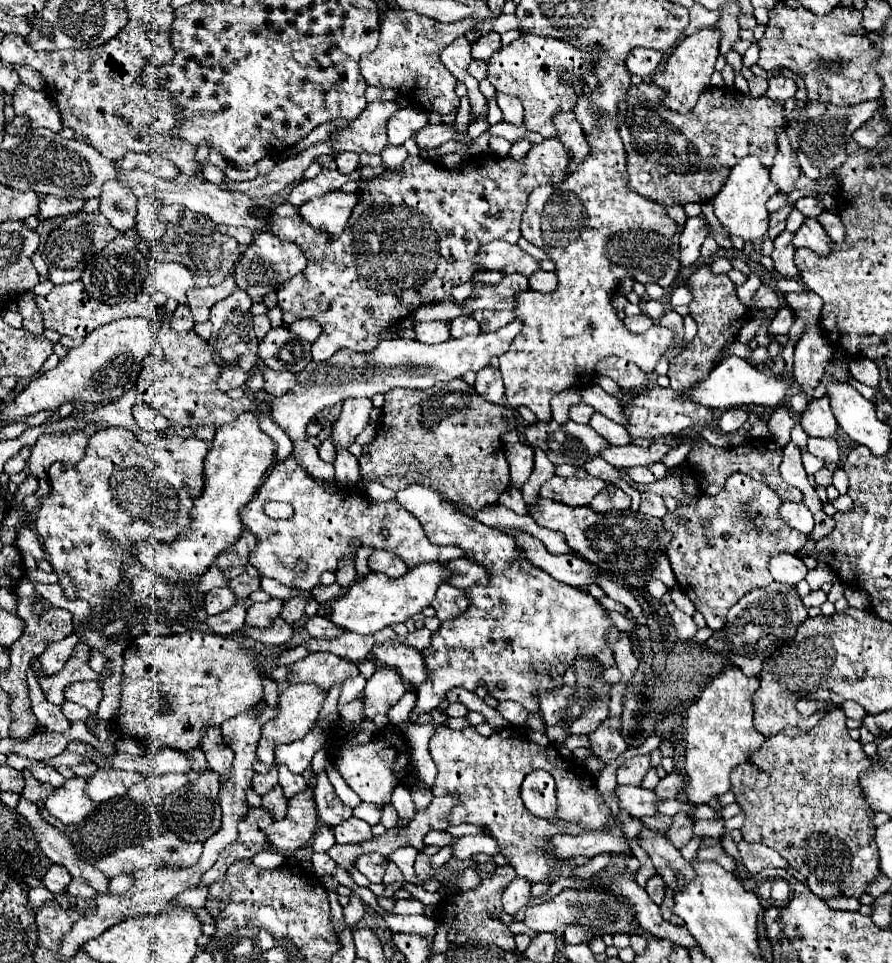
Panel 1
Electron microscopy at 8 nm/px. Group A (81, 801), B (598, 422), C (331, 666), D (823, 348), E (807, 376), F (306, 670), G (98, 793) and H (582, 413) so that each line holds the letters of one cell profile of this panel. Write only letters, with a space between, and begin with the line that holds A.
A
B
C F
D E
G
H

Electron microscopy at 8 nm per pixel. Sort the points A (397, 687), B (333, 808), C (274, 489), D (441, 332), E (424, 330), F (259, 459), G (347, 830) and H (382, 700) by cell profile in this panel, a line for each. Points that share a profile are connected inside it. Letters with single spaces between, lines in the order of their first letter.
A H
B
C
D E
F
G

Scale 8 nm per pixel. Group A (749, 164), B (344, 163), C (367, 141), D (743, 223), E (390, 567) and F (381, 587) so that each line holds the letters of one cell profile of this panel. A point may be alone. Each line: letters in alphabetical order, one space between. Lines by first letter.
A D
B
C
E
F

